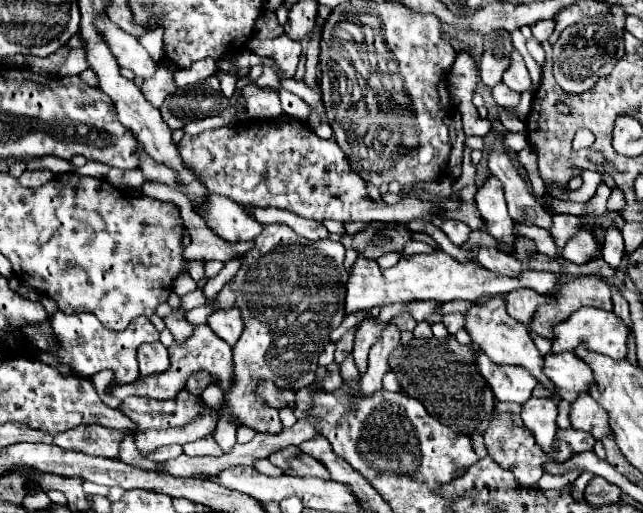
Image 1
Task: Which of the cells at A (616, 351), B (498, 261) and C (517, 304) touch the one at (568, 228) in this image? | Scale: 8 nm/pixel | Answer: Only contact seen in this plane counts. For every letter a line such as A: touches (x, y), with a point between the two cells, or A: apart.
A: apart
B: apart
C: apart

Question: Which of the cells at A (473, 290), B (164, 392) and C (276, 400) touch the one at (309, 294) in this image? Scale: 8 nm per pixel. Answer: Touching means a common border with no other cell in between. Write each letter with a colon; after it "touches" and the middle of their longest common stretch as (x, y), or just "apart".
A: touches (344, 293)
B: touches (233, 370)
C: touches (276, 386)

